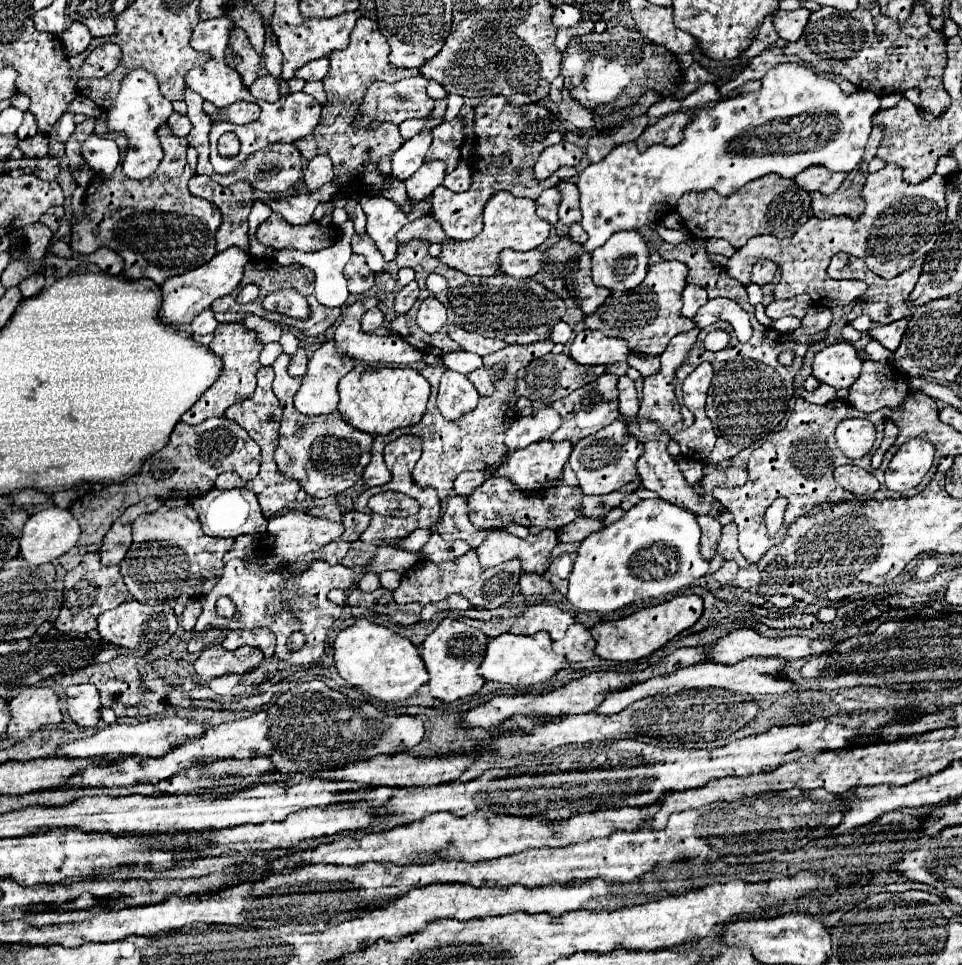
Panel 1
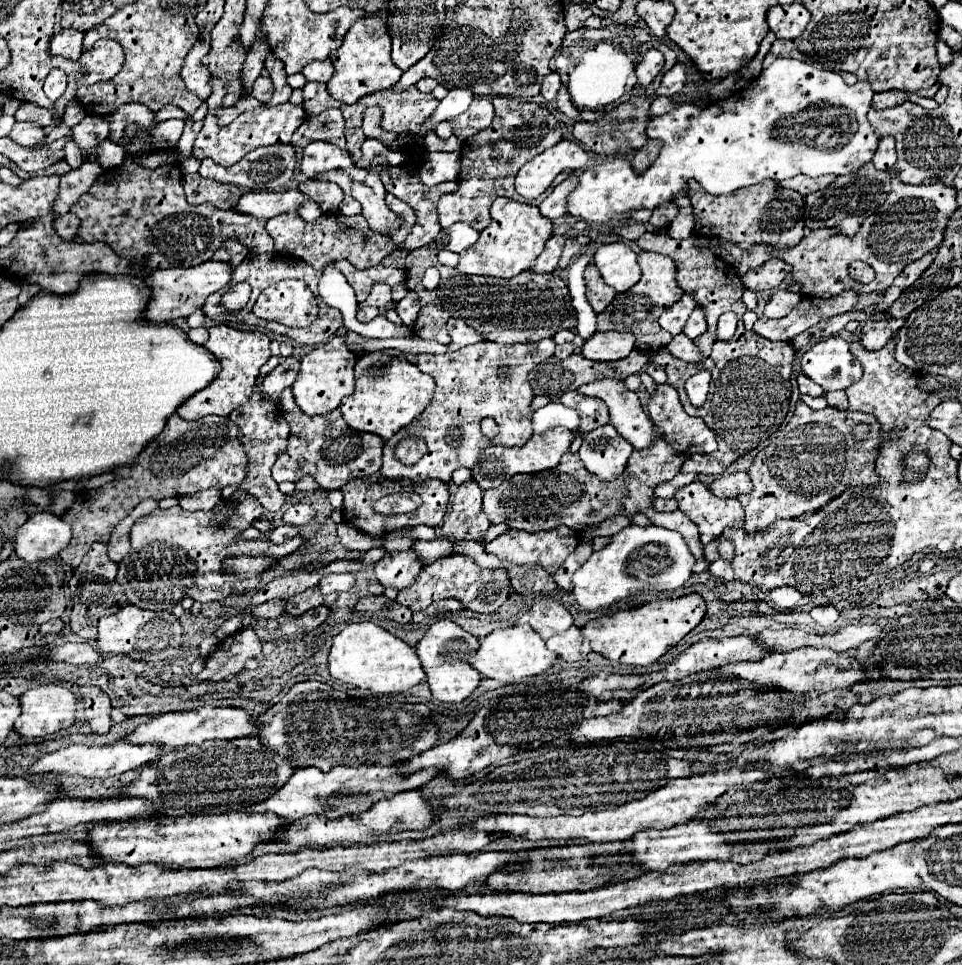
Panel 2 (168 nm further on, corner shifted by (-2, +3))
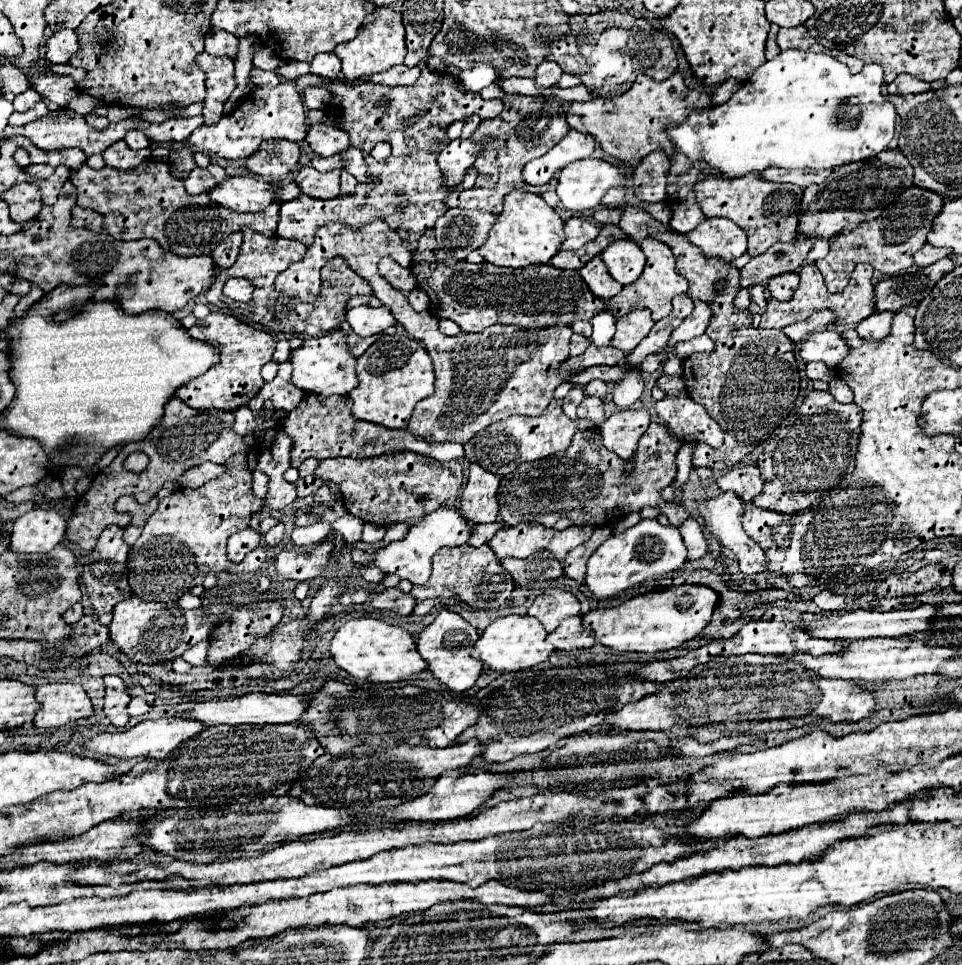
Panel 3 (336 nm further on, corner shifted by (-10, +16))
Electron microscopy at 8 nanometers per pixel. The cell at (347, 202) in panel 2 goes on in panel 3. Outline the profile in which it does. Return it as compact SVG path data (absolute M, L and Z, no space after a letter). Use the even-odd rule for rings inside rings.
M347 170L341 172L341 194L353 194L357 188L355 176L351 176Z

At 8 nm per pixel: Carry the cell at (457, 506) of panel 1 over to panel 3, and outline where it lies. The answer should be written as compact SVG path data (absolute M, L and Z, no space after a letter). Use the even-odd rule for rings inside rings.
M479 464L469 466L469 482L461 494L459 510L461 514L475 522L495 522L499 514L497 504L497 488L499 488L499 476L485 472Z

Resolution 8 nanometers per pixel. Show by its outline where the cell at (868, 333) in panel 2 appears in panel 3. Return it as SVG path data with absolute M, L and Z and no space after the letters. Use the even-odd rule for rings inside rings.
M873 312L869 318L857 324L857 332L865 340L883 340L885 336L889 336L893 318L893 312Z

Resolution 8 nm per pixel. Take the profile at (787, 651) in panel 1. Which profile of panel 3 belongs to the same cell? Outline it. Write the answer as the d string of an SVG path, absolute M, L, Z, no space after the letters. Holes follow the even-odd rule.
M917 606L909 610L891 610L891 612L865 612L865 610L853 610L843 614L833 622L833 626L813 626L809 624L805 632L815 638L837 638L837 640L863 640L863 638L877 638L877 636L887 636L887 638L901 638L909 634L919 634L929 630L929 620L935 616L933 606Z

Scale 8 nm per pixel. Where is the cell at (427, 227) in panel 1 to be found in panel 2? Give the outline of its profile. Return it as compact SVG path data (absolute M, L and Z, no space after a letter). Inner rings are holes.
M453 223L451 227L439 231L437 245L439 245L439 249L449 249L449 251L461 253L461 251L469 249L477 239L479 239L479 233L471 225Z

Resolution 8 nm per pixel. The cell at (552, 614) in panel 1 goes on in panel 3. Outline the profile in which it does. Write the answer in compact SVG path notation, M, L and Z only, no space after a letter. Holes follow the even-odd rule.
M551 588L535 598L527 614L535 616L545 626L547 632L553 632L565 618L577 616L581 614L581 610L579 600L571 592Z

